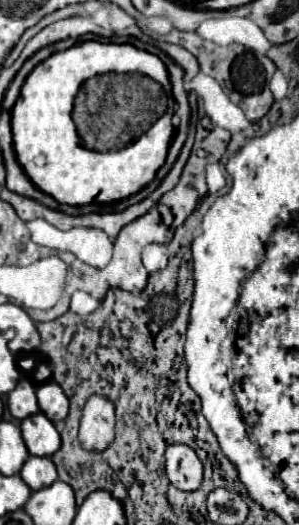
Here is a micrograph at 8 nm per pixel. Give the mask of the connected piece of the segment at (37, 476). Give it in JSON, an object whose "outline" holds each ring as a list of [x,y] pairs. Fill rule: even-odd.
{"outline":[[[29,457],[19,475],[33,491],[39,491],[57,479],[57,469],[49,457]]]}

